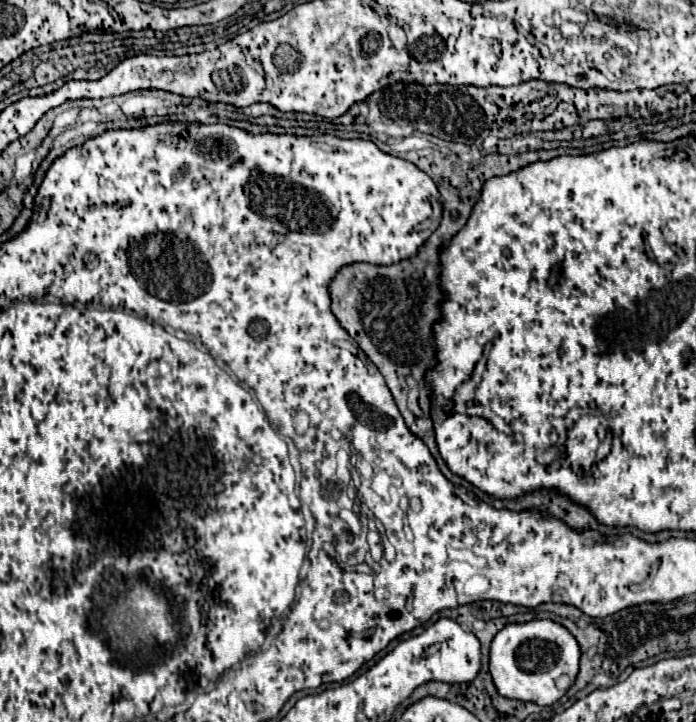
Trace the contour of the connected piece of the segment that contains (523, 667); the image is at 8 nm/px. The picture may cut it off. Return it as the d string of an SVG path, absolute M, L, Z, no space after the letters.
M532 620L524 624L506 624L492 640L490 674L500 696L550 706L564 696L556 680L560 676L576 678L580 664L580 646L576 638L554 620Z

